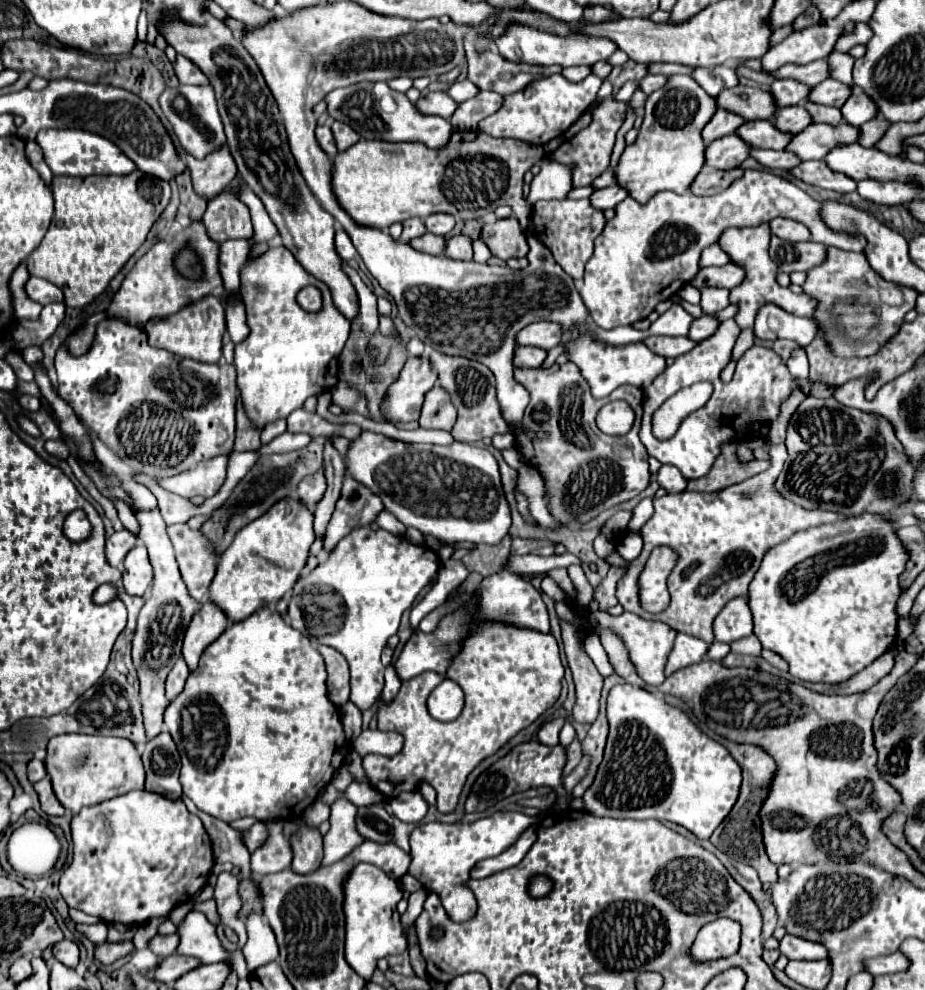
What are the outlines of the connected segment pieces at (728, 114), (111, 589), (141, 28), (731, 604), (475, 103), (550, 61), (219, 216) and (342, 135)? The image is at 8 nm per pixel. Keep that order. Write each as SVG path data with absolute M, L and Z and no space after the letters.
M720 107L716 111L716 115L710 119L710 123L704 127L702 137L706 143L712 143L714 139L718 139L722 135L734 133L738 127L742 127L742 123L746 123L746 119L742 119L740 115L734 115L732 111L726 111Z
M100 585L94 591L94 601L96 603L112 603L118 597L118 587L116 585Z
M143 4L143 8L137 23L137 39L138 40L146 41L148 25L149 23L147 19L146 4Z
M740 595L726 603L714 621L714 637L722 643L732 643L752 633L752 611L748 597Z
M480 91L474 99L464 101L456 113L450 117L450 123L456 131L470 131L476 129L478 121L496 113L502 107L502 95L494 91Z
M512 25L506 29L506 33L496 41L498 51L502 57L514 63L530 63L530 65L560 65L560 67L574 67L586 65L592 67L598 61L607 61L618 49L608 39L586 39L580 35L558 37L539 29L532 29L526 25Z
M222 193L208 203L204 225L210 239L218 243L228 239L250 239L254 233L250 211L234 193Z
M338 121L332 123L332 133L334 133L334 139L336 139L338 151L346 151L350 145L354 145L360 139L350 125L344 125L344 123L338 123Z

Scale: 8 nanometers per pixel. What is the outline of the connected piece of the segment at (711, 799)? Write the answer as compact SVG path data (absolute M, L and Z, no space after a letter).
M628 683L616 685L610 691L608 721L610 735L604 761L598 769L594 785L582 797L586 809L592 815L610 815L618 819L672 821L692 831L698 839L708 839L734 807L742 783L740 767L726 747L702 733L682 709L672 707L654 693Z

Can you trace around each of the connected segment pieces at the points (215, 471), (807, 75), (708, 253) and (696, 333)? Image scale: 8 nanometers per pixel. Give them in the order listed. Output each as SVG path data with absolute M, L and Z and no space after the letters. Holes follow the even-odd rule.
M220 455L210 461L202 461L192 471L180 473L176 477L160 479L158 483L164 489L168 489L180 497L186 497L186 499L196 497L196 495L212 497L218 493L218 489L222 487L224 479L226 479L226 465L228 465L228 457ZM174 487L178 487L178 491L174 491Z
M820 59L810 65L784 65L782 69L774 73L774 77L776 79L796 79L810 87L816 87L826 77L830 77L830 69L828 69L828 61Z
M714 243L714 245L710 245L710 247L706 247L704 251L702 251L702 255L700 255L700 269L702 267L710 267L710 265L726 265L726 263L730 263L730 257L726 255L726 251L722 251L720 249L720 245L718 243Z
M704 315L704 317L700 317L700 319L696 319L692 323L688 337L694 339L694 341L704 341L710 335L714 335L714 331L718 329L718 325L720 325L720 321L714 315Z

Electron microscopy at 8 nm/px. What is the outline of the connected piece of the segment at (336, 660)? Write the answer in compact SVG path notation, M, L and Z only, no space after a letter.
M318 645L320 655L324 657L328 669L328 697L334 705L342 707L350 697L350 673L346 659L332 647Z

